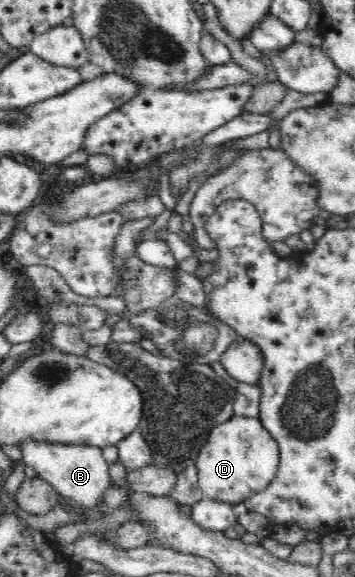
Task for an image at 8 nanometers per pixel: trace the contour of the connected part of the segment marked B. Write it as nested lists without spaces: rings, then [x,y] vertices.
[[[24,440],[19,448],[25,465],[33,468],[39,478],[47,481],[58,495],[74,499],[79,508],[98,506],[102,502],[102,494],[111,485],[110,465],[105,462],[101,447]]]

